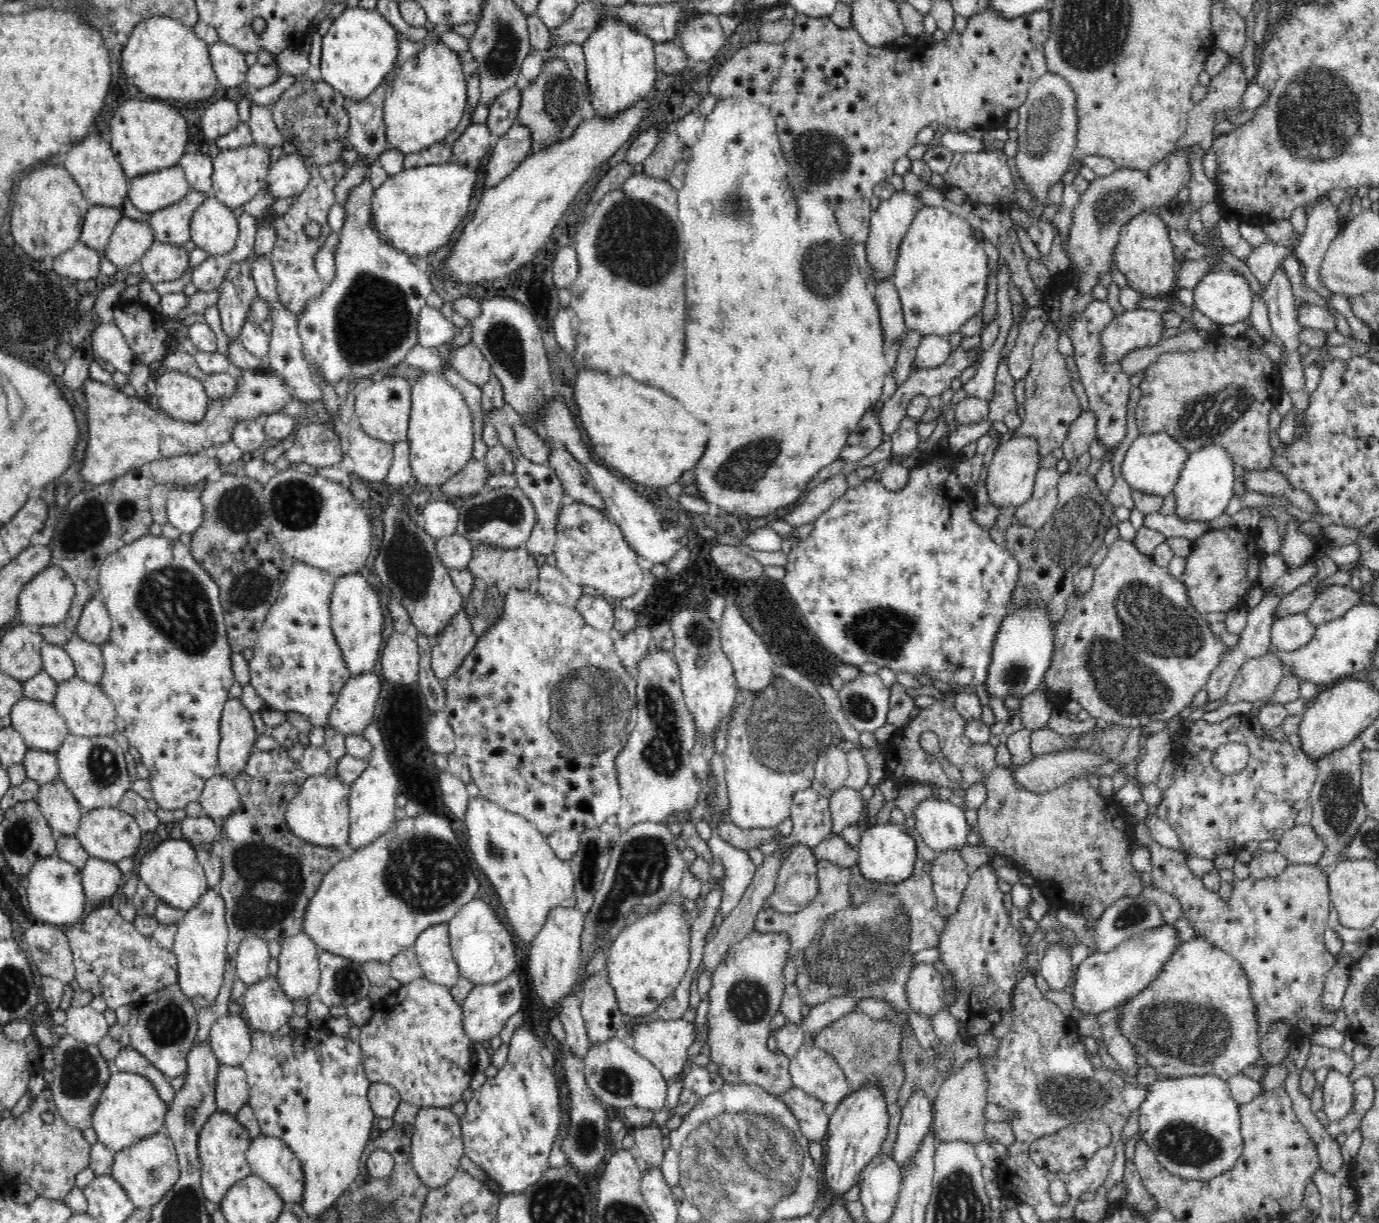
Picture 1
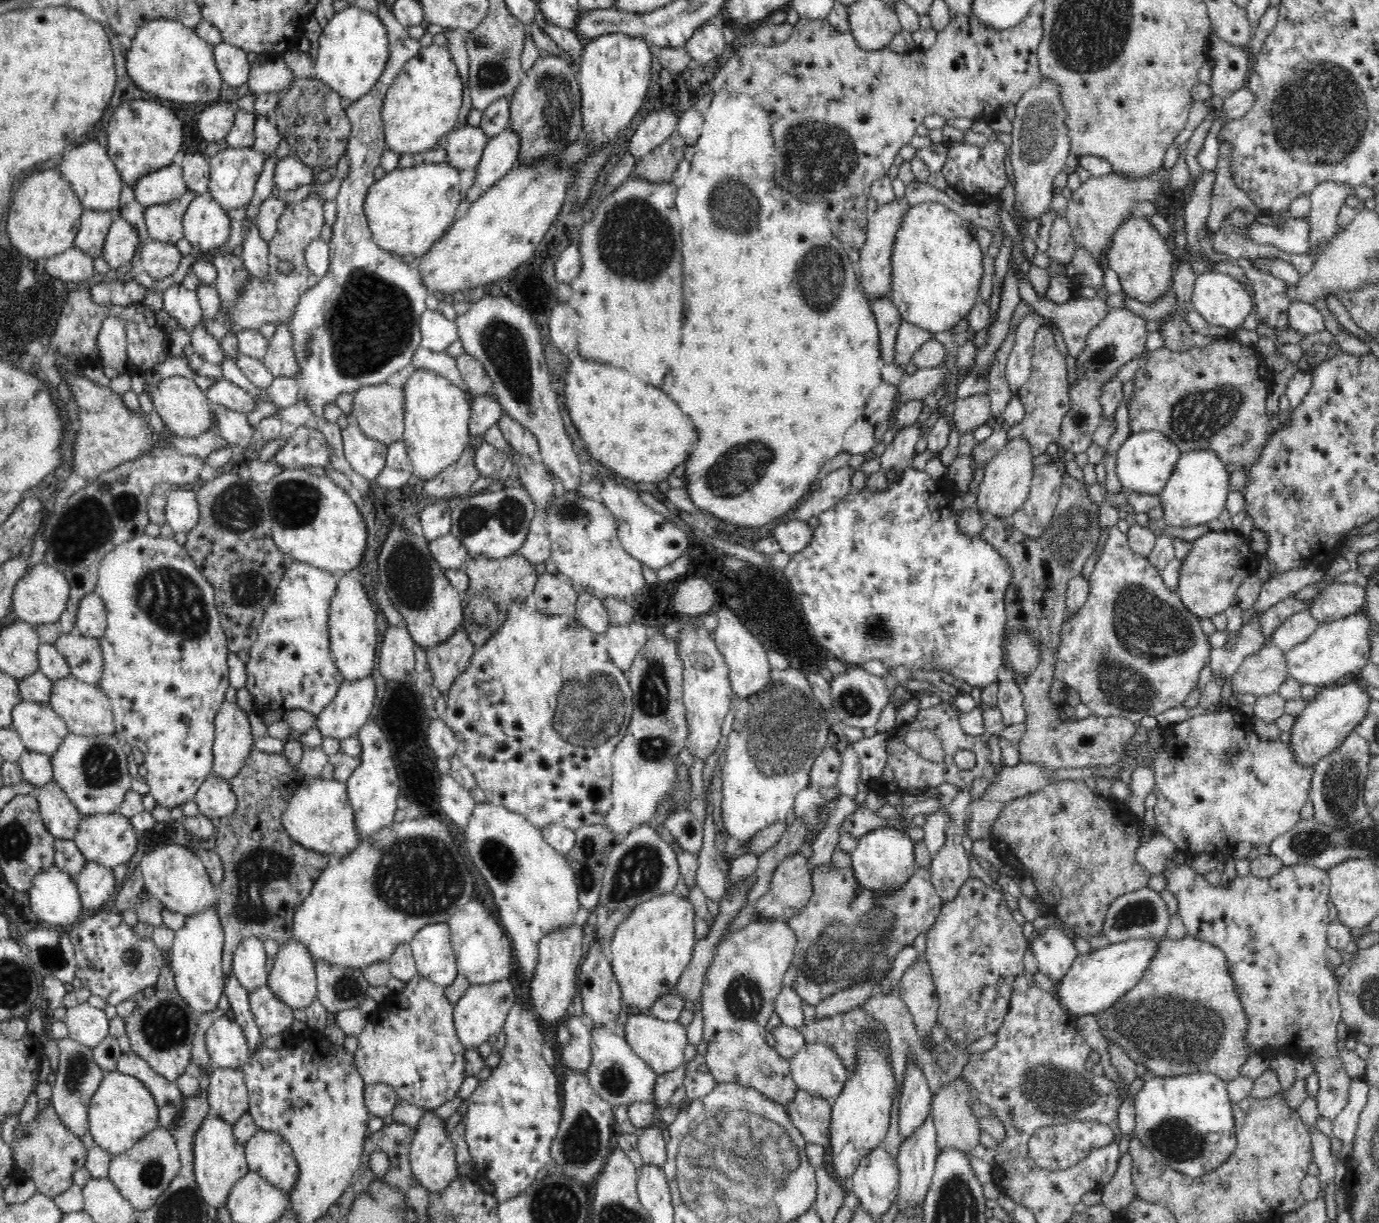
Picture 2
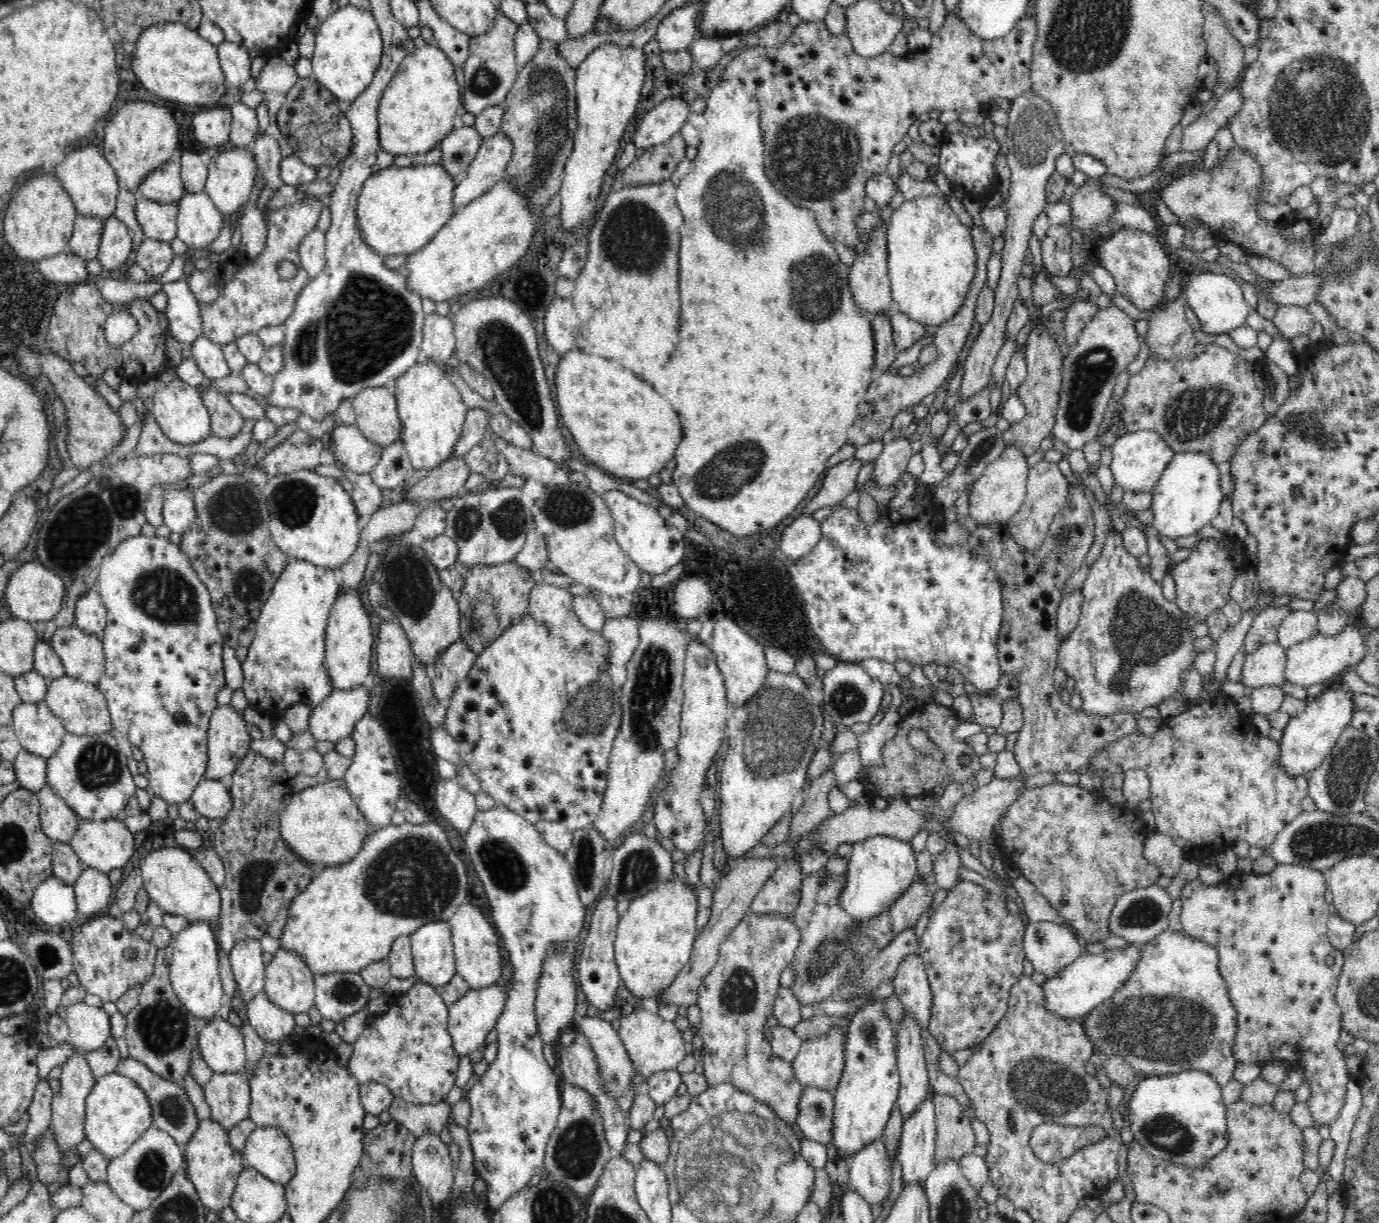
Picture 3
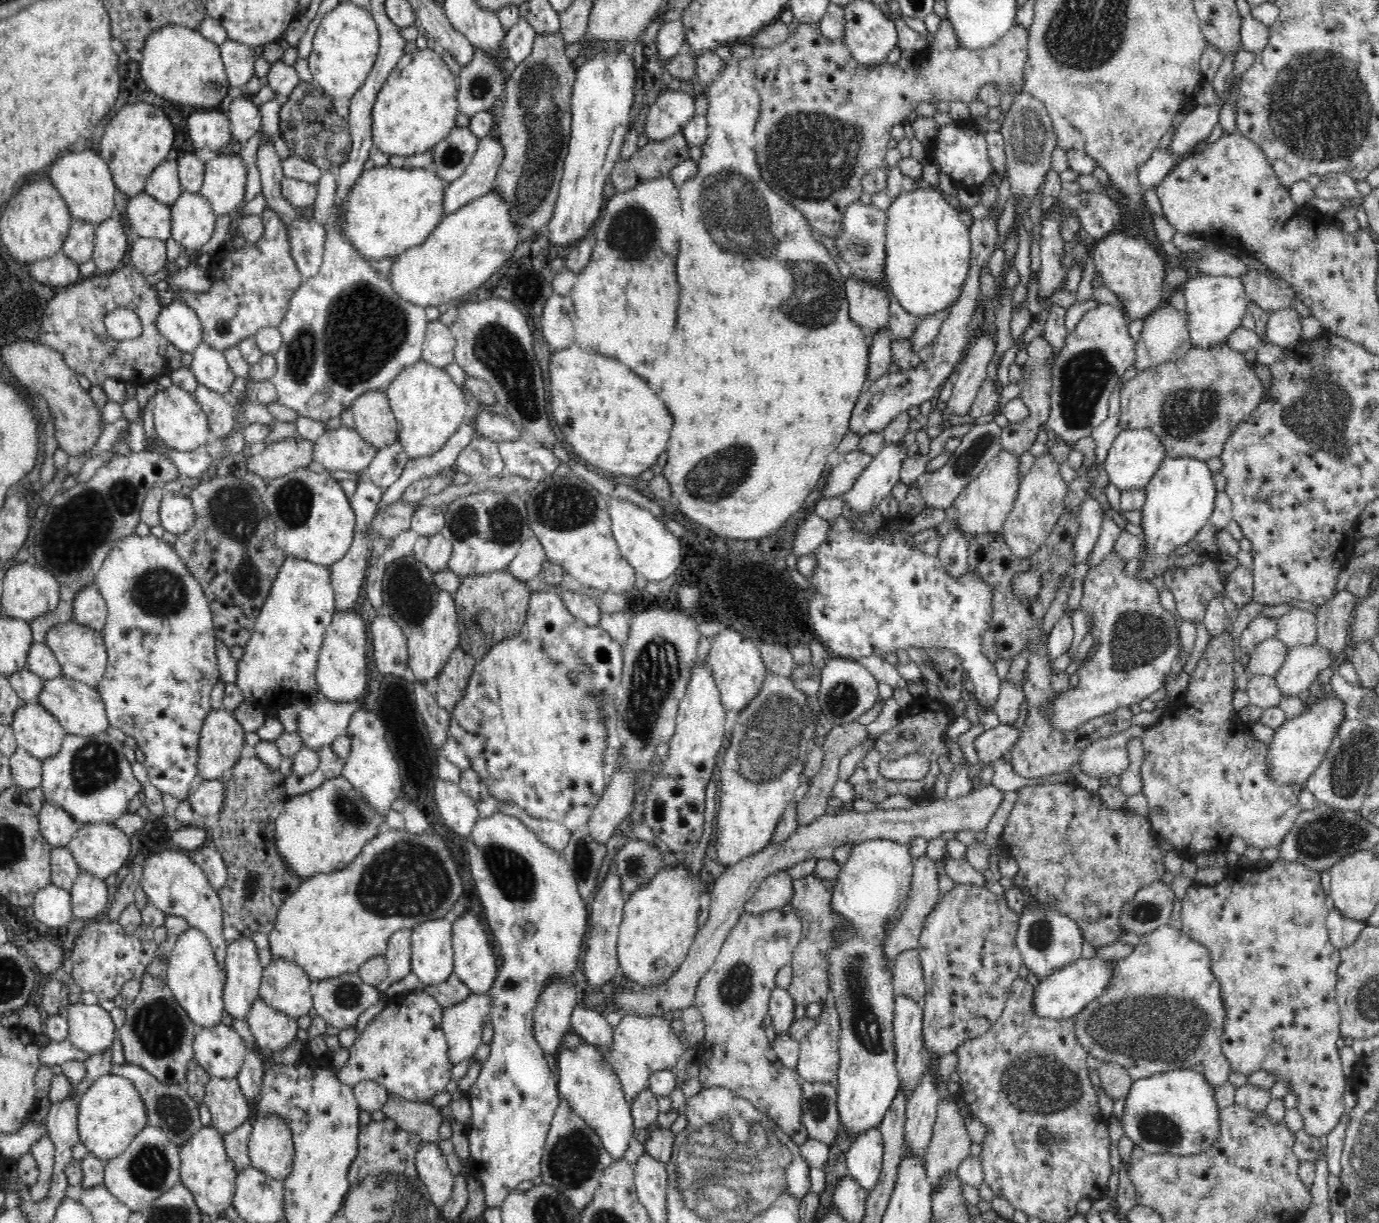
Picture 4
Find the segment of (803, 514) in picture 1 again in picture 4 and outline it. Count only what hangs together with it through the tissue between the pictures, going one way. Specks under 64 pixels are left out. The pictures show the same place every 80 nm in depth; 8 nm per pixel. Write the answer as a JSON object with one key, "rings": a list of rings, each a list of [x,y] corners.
{"rings":[[[858,448],[844,454],[844,460],[831,469],[823,488],[822,497],[844,496],[844,492],[848,492],[854,486],[854,482],[858,480],[858,476],[862,474],[862,470],[870,464],[872,459],[872,455],[862,453]]]}

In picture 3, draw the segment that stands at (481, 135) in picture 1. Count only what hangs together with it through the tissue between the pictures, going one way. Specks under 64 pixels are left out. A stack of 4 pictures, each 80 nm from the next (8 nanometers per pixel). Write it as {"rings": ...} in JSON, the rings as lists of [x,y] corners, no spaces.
{"rings":[[[457,124],[439,144],[442,152],[440,165],[452,176],[467,171],[481,148],[483,138],[472,126]]]}

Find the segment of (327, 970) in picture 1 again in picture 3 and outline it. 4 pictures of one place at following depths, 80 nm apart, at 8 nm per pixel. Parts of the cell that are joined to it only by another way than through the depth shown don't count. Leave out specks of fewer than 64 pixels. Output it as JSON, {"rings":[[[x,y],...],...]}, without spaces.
{"rings":[[[326,973],[314,978],[314,992],[322,1018],[337,1023],[366,1007],[370,986],[359,973]]]}

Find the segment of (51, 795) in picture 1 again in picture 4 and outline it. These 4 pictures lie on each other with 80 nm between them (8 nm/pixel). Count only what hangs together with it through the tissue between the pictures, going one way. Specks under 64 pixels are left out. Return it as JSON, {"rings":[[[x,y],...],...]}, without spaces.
{"rings":[[[43,799],[39,812],[39,831],[53,847],[66,847],[74,838],[80,824],[62,807]]]}

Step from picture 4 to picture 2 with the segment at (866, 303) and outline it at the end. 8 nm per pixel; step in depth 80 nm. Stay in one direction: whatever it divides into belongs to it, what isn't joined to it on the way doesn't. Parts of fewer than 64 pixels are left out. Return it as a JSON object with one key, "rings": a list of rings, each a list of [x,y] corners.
{"rings":[[[906,197],[891,202],[878,205],[878,210],[870,216],[867,222],[866,240],[862,248],[859,250],[859,266],[861,275],[859,278],[859,286],[863,289],[866,301],[875,301],[879,298],[891,298],[892,292],[892,265],[891,254],[894,248],[894,238],[900,223],[903,222],[903,216],[907,214],[911,206]]]}

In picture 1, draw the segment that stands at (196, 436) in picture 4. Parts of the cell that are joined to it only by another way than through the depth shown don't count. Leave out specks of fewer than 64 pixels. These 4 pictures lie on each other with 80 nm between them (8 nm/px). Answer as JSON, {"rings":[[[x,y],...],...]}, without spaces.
{"rings":[[[186,372],[162,373],[153,397],[166,416],[183,424],[200,424],[209,406],[203,383]]]}

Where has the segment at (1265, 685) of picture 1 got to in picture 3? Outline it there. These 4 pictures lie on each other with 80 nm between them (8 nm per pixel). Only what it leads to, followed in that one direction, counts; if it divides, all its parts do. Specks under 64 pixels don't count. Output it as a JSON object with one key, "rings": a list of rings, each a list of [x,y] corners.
{"rings":[[[1278,642],[1264,644],[1246,657],[1242,683],[1249,689],[1258,689],[1264,684],[1282,686],[1286,664],[1285,649]]]}

